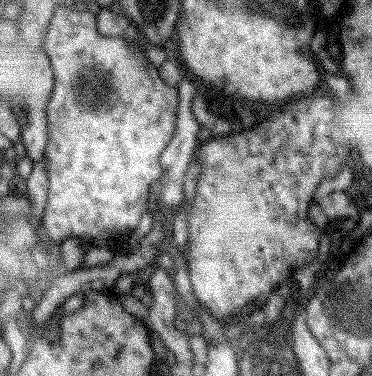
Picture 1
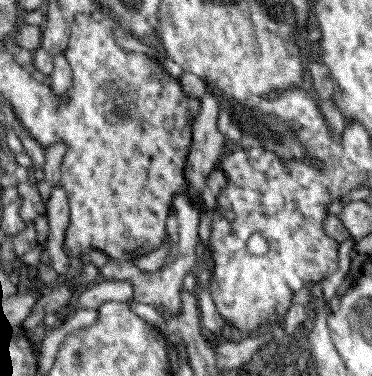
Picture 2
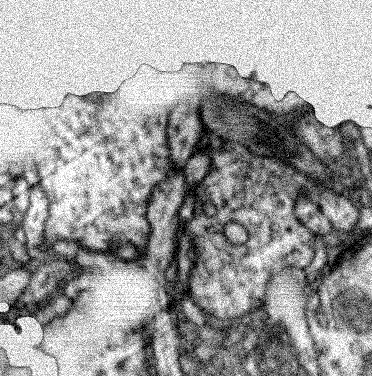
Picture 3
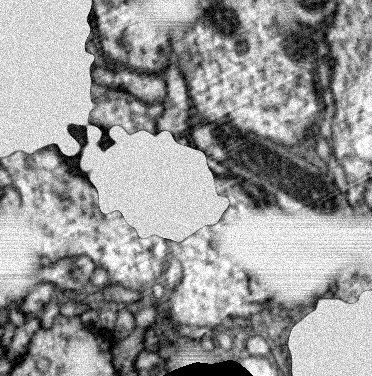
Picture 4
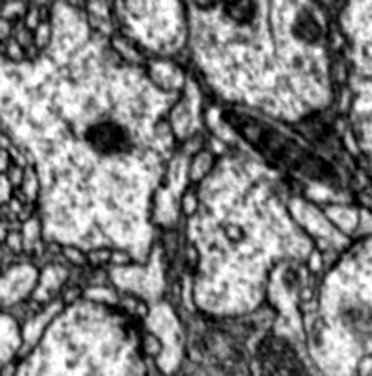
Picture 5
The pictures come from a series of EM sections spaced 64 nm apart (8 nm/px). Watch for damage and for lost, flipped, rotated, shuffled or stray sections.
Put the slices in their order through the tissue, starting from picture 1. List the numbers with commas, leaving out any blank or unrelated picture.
1, 2, 3, 5, 4

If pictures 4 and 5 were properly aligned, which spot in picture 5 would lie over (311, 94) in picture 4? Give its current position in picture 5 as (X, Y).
(329, 82)

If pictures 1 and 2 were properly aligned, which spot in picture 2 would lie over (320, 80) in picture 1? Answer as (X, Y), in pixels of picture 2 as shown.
(299, 68)

